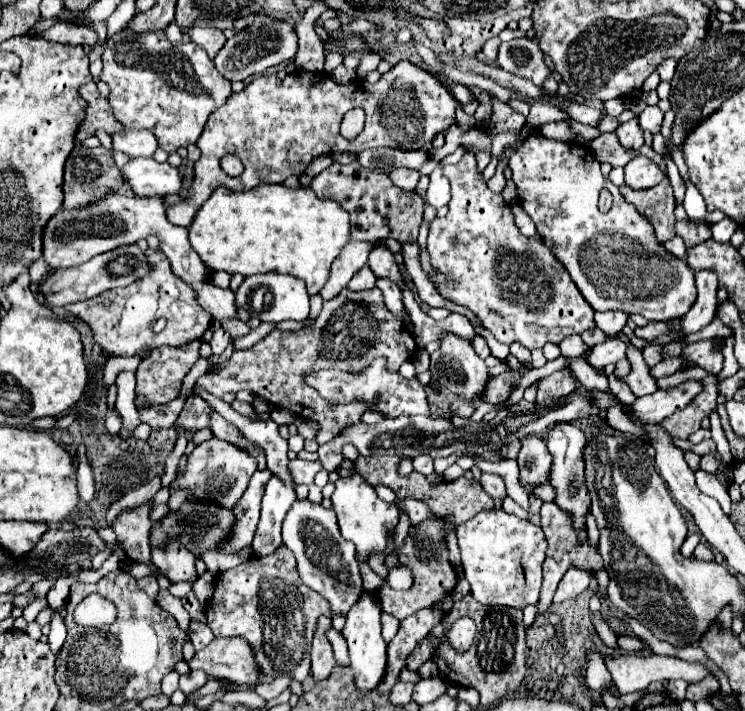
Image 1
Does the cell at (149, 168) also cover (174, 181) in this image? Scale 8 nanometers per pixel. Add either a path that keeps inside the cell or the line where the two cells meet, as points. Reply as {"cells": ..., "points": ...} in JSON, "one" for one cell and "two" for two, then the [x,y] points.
{"cells":"one","points":[[159,178]]}

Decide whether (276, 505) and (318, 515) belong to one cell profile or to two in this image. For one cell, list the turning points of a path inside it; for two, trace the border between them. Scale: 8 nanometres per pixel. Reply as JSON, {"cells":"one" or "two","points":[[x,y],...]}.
{"cells":"two","points":[[283,545],[283,538],[281,533],[282,524],[284,518],[287,516],[288,510],[292,507],[292,504],[294,504],[294,502],[297,500]]}

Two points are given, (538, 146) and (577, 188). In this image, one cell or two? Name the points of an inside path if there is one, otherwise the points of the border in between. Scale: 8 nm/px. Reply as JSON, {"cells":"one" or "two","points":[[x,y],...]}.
{"cells":"one","points":[[549,172]]}

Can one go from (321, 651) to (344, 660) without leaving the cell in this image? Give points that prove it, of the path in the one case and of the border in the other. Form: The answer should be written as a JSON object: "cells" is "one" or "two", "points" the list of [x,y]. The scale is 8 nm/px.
{"cells":"two","points":[[331,627],[328,628],[326,635],[328,637],[328,640],[330,641],[330,644],[332,644],[334,658],[336,659],[337,665]]}

